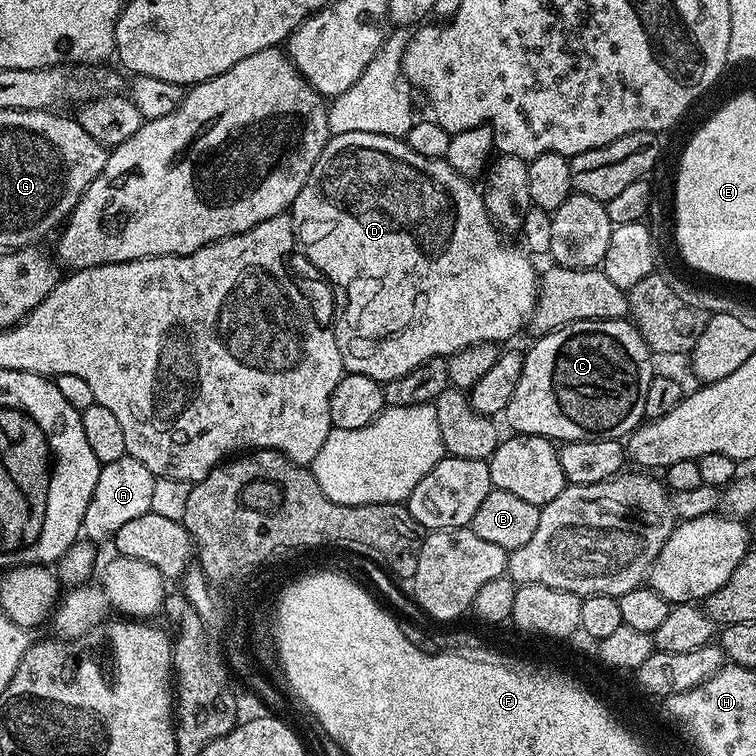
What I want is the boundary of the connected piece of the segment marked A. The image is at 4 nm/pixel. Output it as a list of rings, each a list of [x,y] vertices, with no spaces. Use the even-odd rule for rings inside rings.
[[[123,456],[114,462],[103,465],[98,474],[98,486],[94,486],[94,494],[90,498],[90,506],[86,506],[86,514],[80,527],[83,539],[100,546],[103,540],[111,541],[126,526],[126,522],[152,511],[151,496],[154,494],[154,482],[157,476],[138,458]]]

